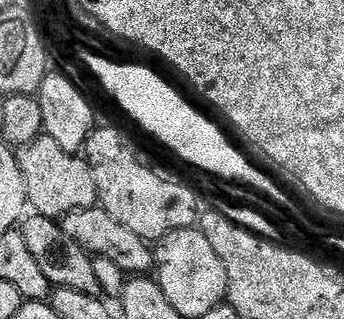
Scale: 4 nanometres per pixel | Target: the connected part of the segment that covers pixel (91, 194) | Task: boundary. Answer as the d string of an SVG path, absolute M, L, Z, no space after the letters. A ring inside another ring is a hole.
M41 135L30 145L16 151L16 160L26 177L26 189L31 210L48 219L61 220L64 216L97 206L96 182L88 160L79 154L71 155L49 135Z

